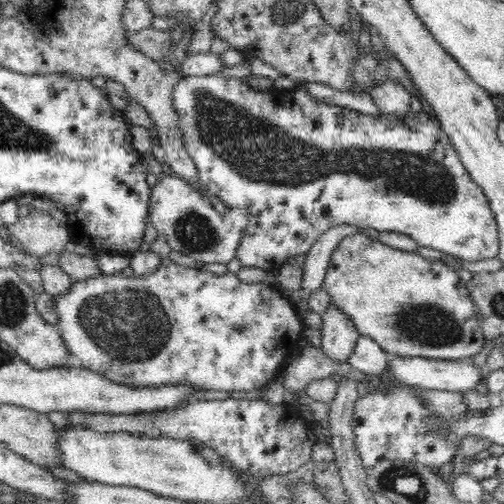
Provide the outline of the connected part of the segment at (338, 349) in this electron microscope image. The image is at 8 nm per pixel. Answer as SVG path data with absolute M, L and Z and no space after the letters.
M330 305L323 314L323 327L320 331L322 338L319 348L324 350L324 355L338 363L348 361L359 339L352 319Z

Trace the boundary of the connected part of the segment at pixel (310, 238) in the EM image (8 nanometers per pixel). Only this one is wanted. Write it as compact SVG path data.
M221 73L206 76L182 76L180 82L172 88L170 97L172 97L172 107L176 109L176 115L178 115L182 142L187 149L188 156L192 158L199 171L202 183L208 187L210 193L222 200L226 209L245 210L249 213L247 228L240 238L235 254L242 267L260 268L268 273L275 273L284 260L305 255L320 236L338 226L352 226L357 230L372 228L378 232L402 233L415 240L418 246L436 249L444 254L468 260L468 262L498 257L499 231L488 199L483 194L482 188L472 181L448 134L441 129L436 115L429 116L422 110L403 114L402 117L386 113L366 115L353 109L317 102L304 89L290 94L283 94L276 90L256 92L246 83L242 83L240 79L227 78Z

